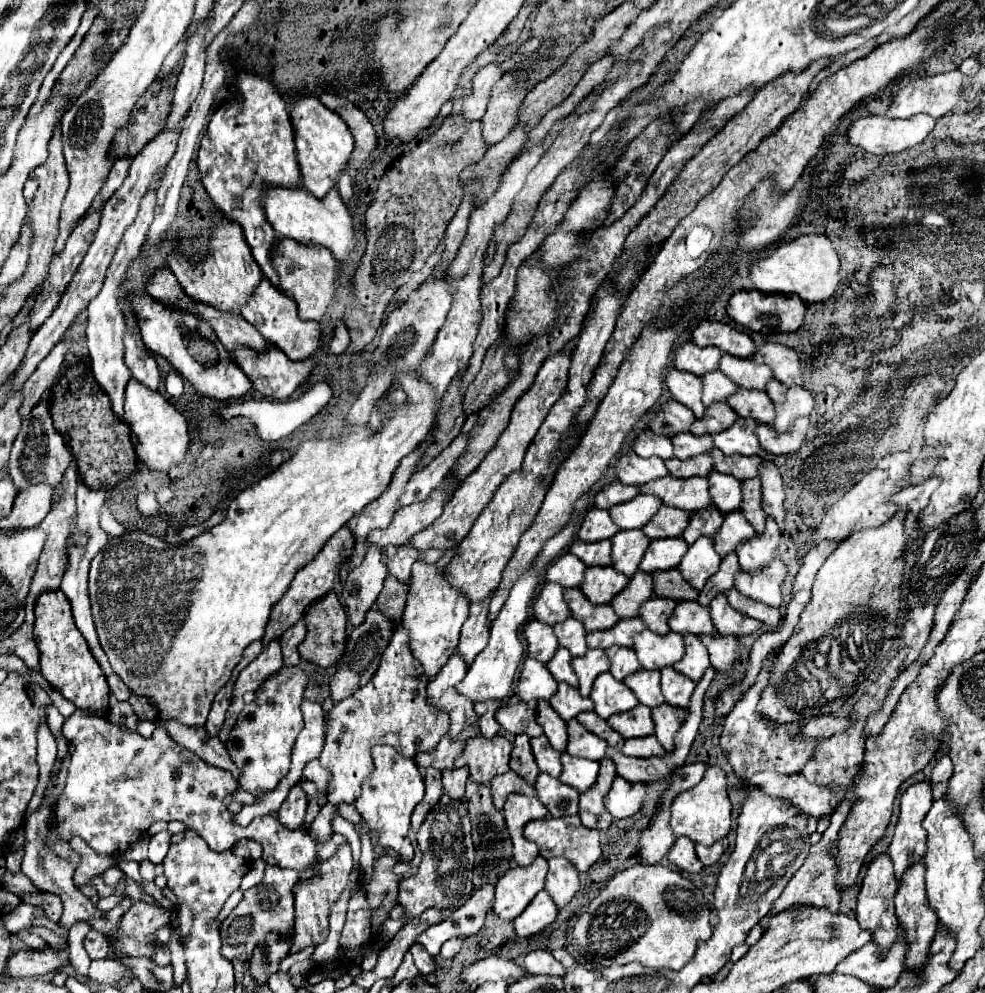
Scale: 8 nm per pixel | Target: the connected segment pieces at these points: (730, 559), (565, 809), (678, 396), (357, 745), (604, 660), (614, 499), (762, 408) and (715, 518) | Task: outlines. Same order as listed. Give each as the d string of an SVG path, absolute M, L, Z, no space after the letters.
M730 552L730 556L724 556L722 558L722 564L720 564L720 570L710 576L710 580L706 582L706 586L700 590L700 596L698 596L698 602L708 606L710 600L720 594L720 592L726 592L734 586L734 576L736 576L736 570L738 570L738 556L736 552Z
M540 774L534 788L538 792L538 798L552 816L558 818L558 816L578 814L578 800L580 800L578 790L562 784L560 780L548 774Z
M670 368L668 376L666 376L666 386L674 400L688 406L696 414L696 418L702 418L702 414L704 414L704 404L700 400L702 380L698 376L694 376L692 372L682 372L682 370Z
M398 628L382 654L380 668L374 674L372 682L360 688L354 696L338 702L330 712L328 738L320 754L320 764L332 773L327 797L336 797L336 804L328 800L328 804L320 810L309 831L312 838L319 841L332 838L332 820L340 814L338 806L354 804L358 792L362 790L362 780L366 780L366 776L370 776L370 772L374 770L370 752L372 746L388 744L406 758L414 758L418 752L432 752L438 746L440 738L450 728L450 720L446 714L436 712L426 702L426 684L428 678L424 676L422 666L408 648L408 632L404 628Z
M596 648L596 650L588 650L584 656L572 658L572 668L580 680L580 686L578 686L580 694L588 698L592 690L592 682L596 680L598 674L610 668L610 660L602 648Z
M614 480L614 482L606 484L606 486L602 486L602 490L594 496L594 504L596 504L598 508L610 510L614 504L628 502L628 500L632 500L636 494L638 494L638 488Z
M740 388L734 392L734 396L726 398L730 408L742 416L742 418L752 418L758 424L772 424L774 422L774 404L766 396L764 390L744 390Z
M714 506L704 508L702 512L692 512L690 522L688 522L682 538L688 544L692 544L700 536L714 536L716 530L722 526L722 520L724 520L724 514L718 512L718 508L714 508Z

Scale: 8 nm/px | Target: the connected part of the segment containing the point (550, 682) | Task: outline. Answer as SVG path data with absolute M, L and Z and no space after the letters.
M526 658L522 664L520 672L520 682L518 682L518 696L528 702L528 700L550 700L550 696L556 692L556 680L548 672L546 664Z

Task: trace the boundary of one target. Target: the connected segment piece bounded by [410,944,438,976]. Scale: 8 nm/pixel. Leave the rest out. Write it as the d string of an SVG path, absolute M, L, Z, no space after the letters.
M416 944L416 946L412 946L410 948L410 954L414 956L414 962L416 962L416 968L424 974L424 976L432 976L432 974L436 974L436 970L438 970L438 966L436 966L436 962L434 962L434 958L420 946L420 944Z

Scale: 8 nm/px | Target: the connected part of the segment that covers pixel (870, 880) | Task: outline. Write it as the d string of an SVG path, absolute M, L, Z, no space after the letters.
M880 854L872 860L868 866L868 872L862 880L862 890L858 894L856 907L856 920L862 928L872 932L872 942L876 942L880 948L890 948L892 942L900 934L900 924L894 914L894 894L898 890L898 882L894 880L894 868L888 854Z

